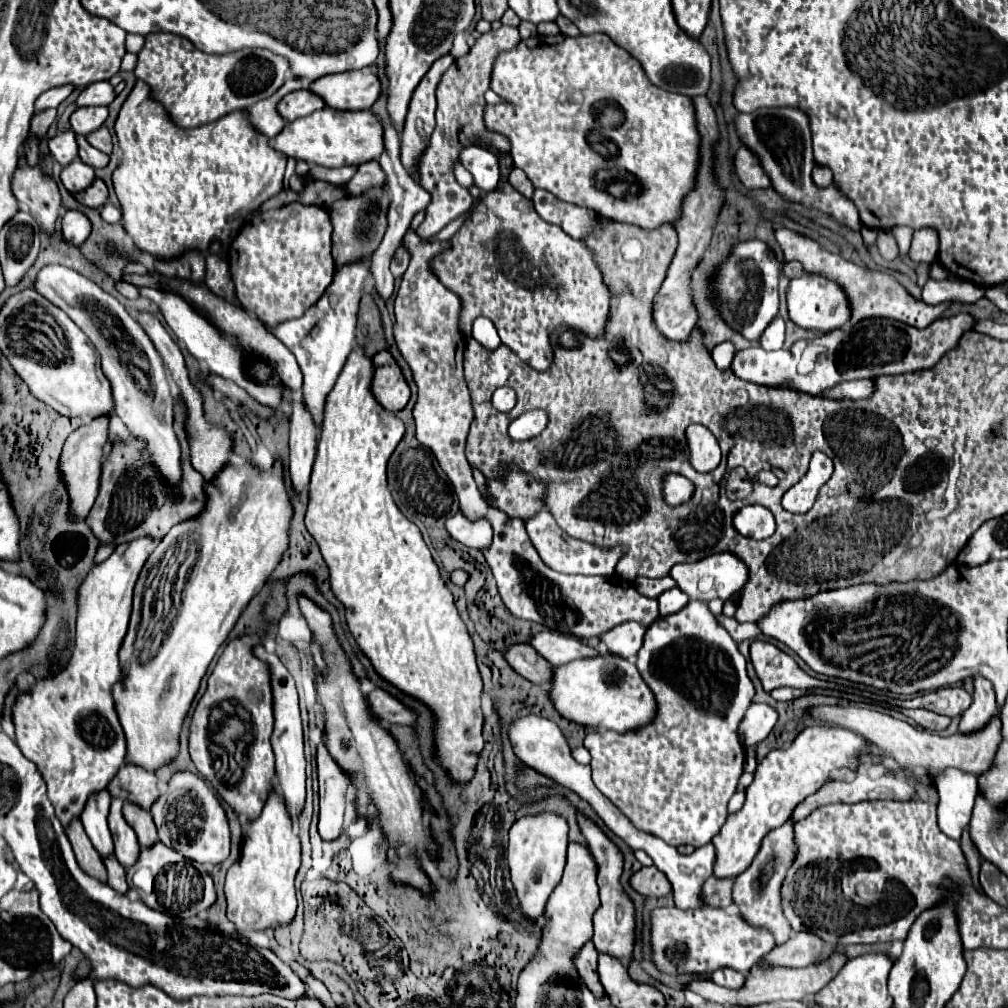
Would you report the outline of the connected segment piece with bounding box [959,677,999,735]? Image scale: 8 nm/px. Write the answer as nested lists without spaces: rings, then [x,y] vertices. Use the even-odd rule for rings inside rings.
[[[975,677],[975,693],[973,693],[973,703],[971,707],[963,713],[961,723],[959,723],[959,733],[975,733],[987,727],[991,719],[999,713],[999,705],[995,699],[995,691],[991,683],[983,677]]]

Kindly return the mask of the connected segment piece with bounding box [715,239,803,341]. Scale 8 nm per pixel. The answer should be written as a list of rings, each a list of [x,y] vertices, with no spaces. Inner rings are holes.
[[[745,241],[739,243],[731,257],[727,259],[727,263],[723,263],[717,271],[717,281],[715,281],[715,289],[717,289],[717,307],[723,315],[723,319],[737,331],[743,333],[743,337],[747,337],[749,341],[759,339],[761,333],[765,331],[765,327],[771,323],[771,319],[777,315],[779,311],[779,277],[787,275],[789,279],[799,277],[803,273],[803,265],[799,261],[787,261],[783,263],[783,259],[777,259],[775,251],[763,243],[763,241]]]

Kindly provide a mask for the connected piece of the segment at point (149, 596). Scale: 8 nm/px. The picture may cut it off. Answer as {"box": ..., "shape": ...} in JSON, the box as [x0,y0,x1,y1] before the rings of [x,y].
{"box":[111,459,295,773],"shape":[[[275,459],[269,469],[261,469],[251,461],[239,467],[227,463],[203,489],[207,491],[207,511],[199,519],[171,527],[143,565],[135,585],[129,629],[119,649],[123,671],[121,691],[117,689],[119,683],[111,691],[127,739],[125,763],[135,763],[151,773],[169,765],[179,755],[179,733],[209,663],[289,547],[289,529],[295,511],[285,485],[281,459]]]}

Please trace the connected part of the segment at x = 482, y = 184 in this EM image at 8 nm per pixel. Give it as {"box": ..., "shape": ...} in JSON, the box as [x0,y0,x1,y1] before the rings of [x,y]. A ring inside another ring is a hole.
{"box":[461,147,501,193],"shape":[[[467,147],[461,151],[463,167],[473,175],[475,185],[487,193],[493,191],[501,179],[501,167],[495,153],[481,147]]]}

